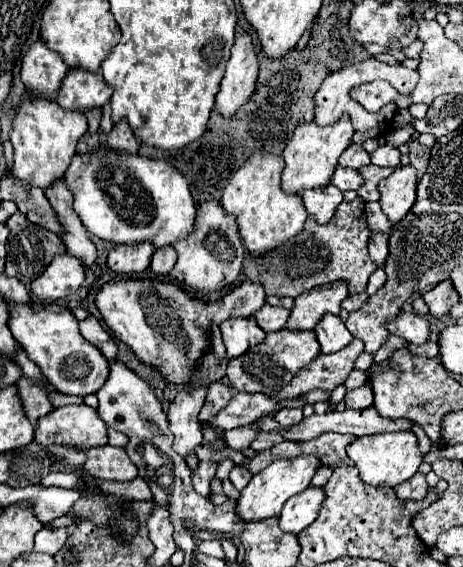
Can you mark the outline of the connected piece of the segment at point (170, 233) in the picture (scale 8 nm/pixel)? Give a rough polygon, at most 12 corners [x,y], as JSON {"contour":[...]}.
{"contour":[[100,148],[64,182],[86,230],[174,246],[194,232],[188,182],[164,160]]}

